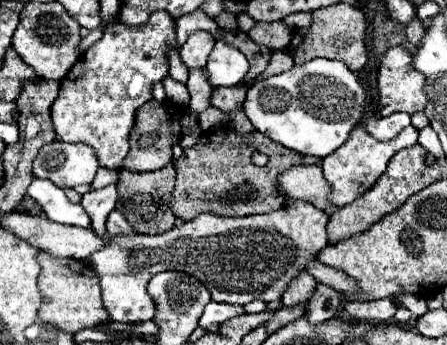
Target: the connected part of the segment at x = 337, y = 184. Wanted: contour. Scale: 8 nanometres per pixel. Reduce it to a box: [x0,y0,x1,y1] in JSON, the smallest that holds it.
[322,124,418,208]

